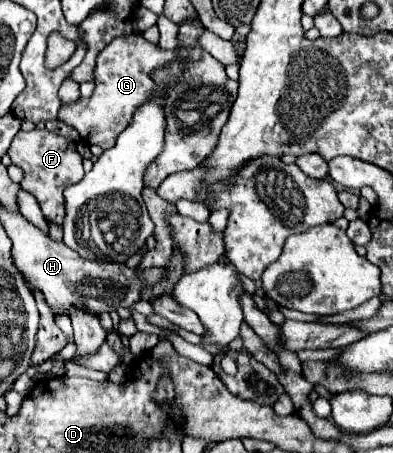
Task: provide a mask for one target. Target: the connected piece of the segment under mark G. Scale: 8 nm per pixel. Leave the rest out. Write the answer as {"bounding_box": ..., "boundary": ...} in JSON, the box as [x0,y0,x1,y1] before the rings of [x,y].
{"bounding_box":[58,34,176,150],"boundary":[[[142,34],[114,38],[98,54],[94,94],[90,98],[80,98],[72,106],[62,106],[58,118],[76,128],[88,144],[96,144],[102,150],[108,150],[116,142],[118,134],[128,126],[132,112],[148,98],[148,92],[152,92],[152,68],[164,64],[164,60],[172,60],[172,56],[176,56],[176,50],[160,50]]]}

